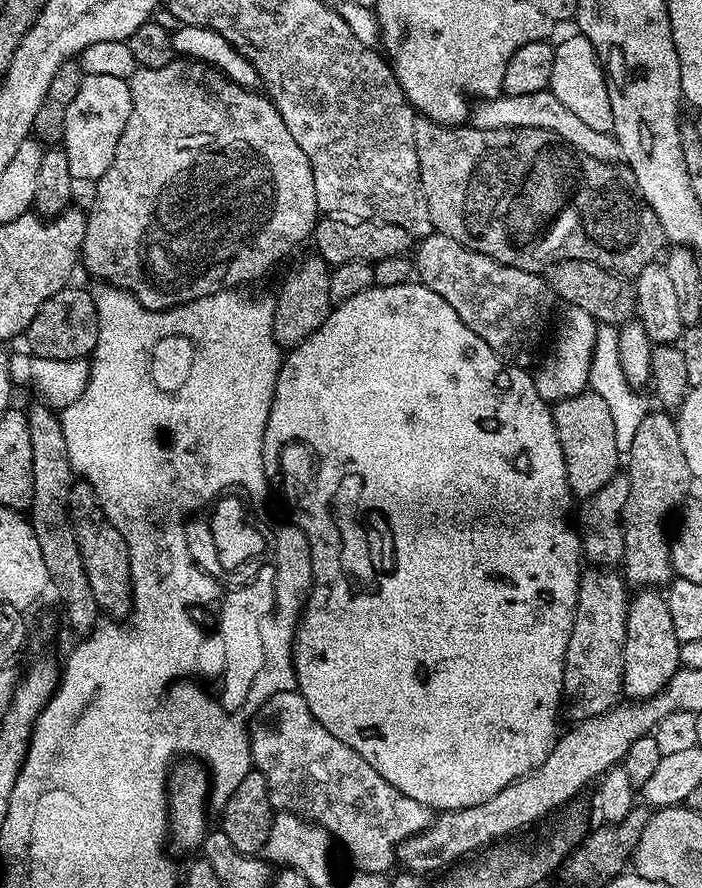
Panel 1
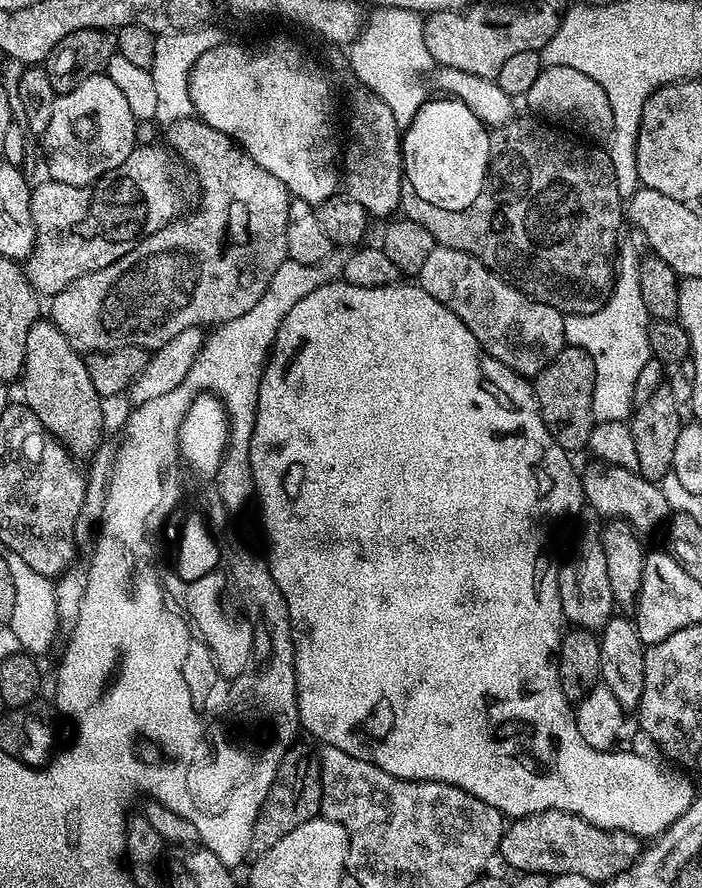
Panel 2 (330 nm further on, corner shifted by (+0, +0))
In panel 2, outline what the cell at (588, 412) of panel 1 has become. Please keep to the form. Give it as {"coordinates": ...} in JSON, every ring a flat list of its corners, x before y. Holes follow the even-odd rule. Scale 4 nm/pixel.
{"coordinates":[[571,346,564,347,558,354,558,358,554,358,554,362,550,362,550,366,546,366,534,378,544,425,565,450,583,449,588,443,588,435,592,432,593,425,590,413,592,387,595,381,590,354,586,354,586,350]]}

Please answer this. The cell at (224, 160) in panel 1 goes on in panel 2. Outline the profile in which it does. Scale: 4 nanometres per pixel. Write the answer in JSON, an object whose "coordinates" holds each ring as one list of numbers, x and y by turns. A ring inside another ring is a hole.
{"coordinates":[[199,118,175,121,173,124,167,125,166,132,168,132,167,147,181,161,184,159,190,167,196,168,196,176,200,179,200,209,193,216,185,215,183,218,173,220,165,228,155,232,153,236,148,236,136,244,134,250,122,254,122,258,118,258,118,262,110,262,110,266,79,276,74,282,70,282,70,286,66,286,51,297,52,313,50,313,50,319,52,323,58,326,58,330,62,330,62,334,66,334,66,338,73,348,81,354,117,352,119,348,129,348,130,346,155,350,166,342,170,342,170,338,174,338,174,334,182,334,182,330,187,328,209,326,208,324,219,326,228,320,238,318,242,314,246,314,246,310,250,310,250,306,254,306,254,302,258,302,258,298,262,298,266,286,272,284,274,270,278,270,278,266,282,266,282,262,288,259,286,226,288,225,288,211,292,205,288,187,282,182,278,182,278,178,274,178,274,174,270,174,270,170,262,170,262,166,258,166,258,162,254,162,254,158,250,158,250,154,245,152,232,137,214,130,214,126,205,124]]}

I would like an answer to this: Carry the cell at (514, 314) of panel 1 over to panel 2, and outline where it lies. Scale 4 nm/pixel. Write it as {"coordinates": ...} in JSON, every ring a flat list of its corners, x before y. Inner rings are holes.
{"coordinates":[[439,246,430,250,418,284,464,323,486,354,522,377,535,378,566,347,563,312,532,300,462,250]]}

